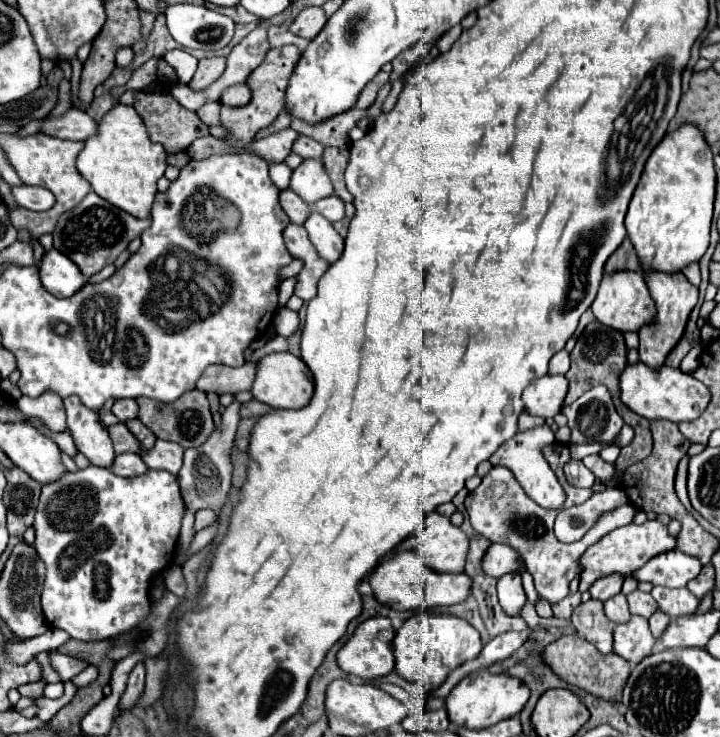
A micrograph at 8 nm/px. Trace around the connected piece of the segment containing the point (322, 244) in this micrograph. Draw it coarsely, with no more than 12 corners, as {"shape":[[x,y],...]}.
{"shape":[[310,211],[304,229],[318,255],[340,259],[344,239],[330,221]]}

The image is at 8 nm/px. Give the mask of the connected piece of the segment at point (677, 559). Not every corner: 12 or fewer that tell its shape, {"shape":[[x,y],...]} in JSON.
{"shape":[[674,551],[632,573],[636,583],[686,587],[702,565]]}

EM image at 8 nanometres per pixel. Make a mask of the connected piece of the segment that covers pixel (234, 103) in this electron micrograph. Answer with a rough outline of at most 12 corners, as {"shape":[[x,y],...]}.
{"shape":[[232,85],[220,95],[222,105],[244,107],[252,99],[248,85]]}

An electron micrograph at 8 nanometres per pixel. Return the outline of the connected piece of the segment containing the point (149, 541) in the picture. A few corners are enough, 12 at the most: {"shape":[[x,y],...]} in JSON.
{"shape":[[90,465],[44,485],[46,621],[144,621],[176,553],[178,481]]}

